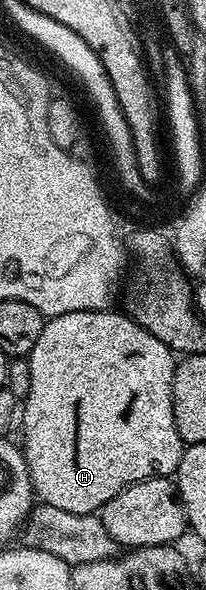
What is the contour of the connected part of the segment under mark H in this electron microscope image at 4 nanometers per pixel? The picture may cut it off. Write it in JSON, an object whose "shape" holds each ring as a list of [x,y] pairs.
{"shape":[[[112,310],[98,312],[74,312],[50,317],[44,323],[41,335],[37,338],[30,356],[26,357],[30,371],[29,394],[21,400],[21,424],[23,420],[23,440],[21,447],[23,457],[29,470],[31,486],[35,495],[43,504],[57,506],[57,510],[69,510],[69,514],[85,514],[90,516],[98,513],[100,508],[109,502],[121,490],[133,486],[142,480],[150,480],[152,476],[174,477],[179,470],[179,463],[183,457],[184,443],[177,430],[177,422],[173,418],[173,374],[177,363],[176,353],[172,352],[161,338],[149,334],[130,315],[122,316]]]}

